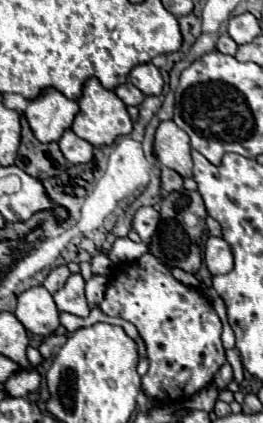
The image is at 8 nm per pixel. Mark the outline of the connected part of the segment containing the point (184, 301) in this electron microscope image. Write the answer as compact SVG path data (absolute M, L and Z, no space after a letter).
M152 254L138 258L138 266L116 276L100 302L108 316L120 316L138 328L146 344L150 368L141 378L142 392L160 406L178 404L208 386L226 362L222 348L222 322L206 296L192 286L178 282L172 272Z

